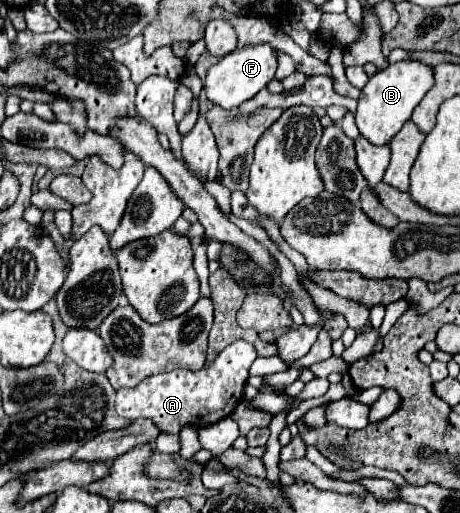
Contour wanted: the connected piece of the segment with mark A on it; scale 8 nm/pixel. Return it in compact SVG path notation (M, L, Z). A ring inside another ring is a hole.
M235 341L227 345L217 359L199 371L175 369L169 373L159 373L143 379L131 389L117 389L115 409L125 419L151 419L159 431L179 433L185 425L205 427L217 423L233 413L237 403L243 399L243 389L249 377L249 367L257 359L257 351L247 341Z

